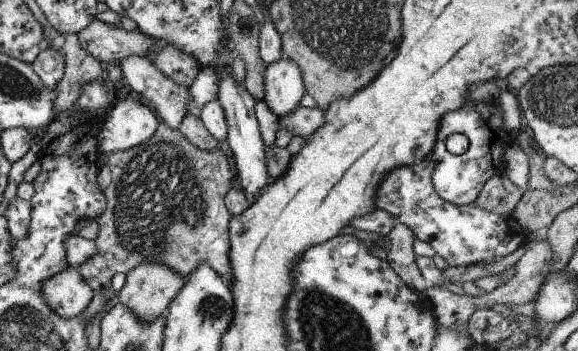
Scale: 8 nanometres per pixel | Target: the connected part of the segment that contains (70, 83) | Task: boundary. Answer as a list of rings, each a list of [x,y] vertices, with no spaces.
[[[77,34],[63,36],[59,52],[63,57],[63,75],[55,86],[56,96],[52,101],[53,118],[72,108],[84,83],[103,76],[102,65],[80,47]]]

